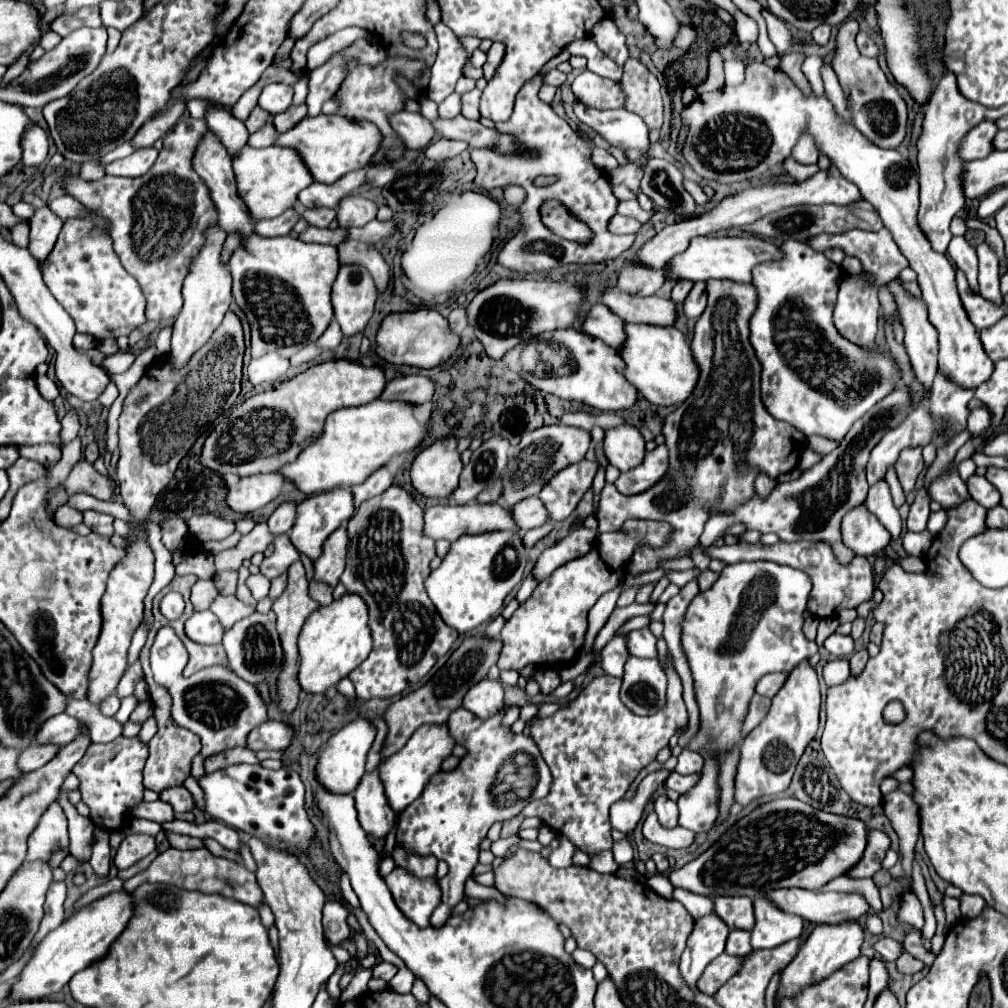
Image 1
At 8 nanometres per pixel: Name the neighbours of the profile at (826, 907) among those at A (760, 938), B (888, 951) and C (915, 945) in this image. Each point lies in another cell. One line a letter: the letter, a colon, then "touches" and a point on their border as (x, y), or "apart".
A: touches (784, 909)
B: apart
C: apart

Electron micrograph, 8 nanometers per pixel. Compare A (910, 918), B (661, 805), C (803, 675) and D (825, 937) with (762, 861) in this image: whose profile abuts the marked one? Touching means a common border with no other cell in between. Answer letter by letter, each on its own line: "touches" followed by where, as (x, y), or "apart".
A: apart
B: apart
C: touches (768, 797)
D: apart

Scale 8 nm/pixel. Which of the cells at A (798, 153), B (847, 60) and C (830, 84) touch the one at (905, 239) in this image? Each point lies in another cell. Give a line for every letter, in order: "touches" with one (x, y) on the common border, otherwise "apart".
A: touches (800, 137)
B: touches (869, 140)
C: touches (835, 109)

